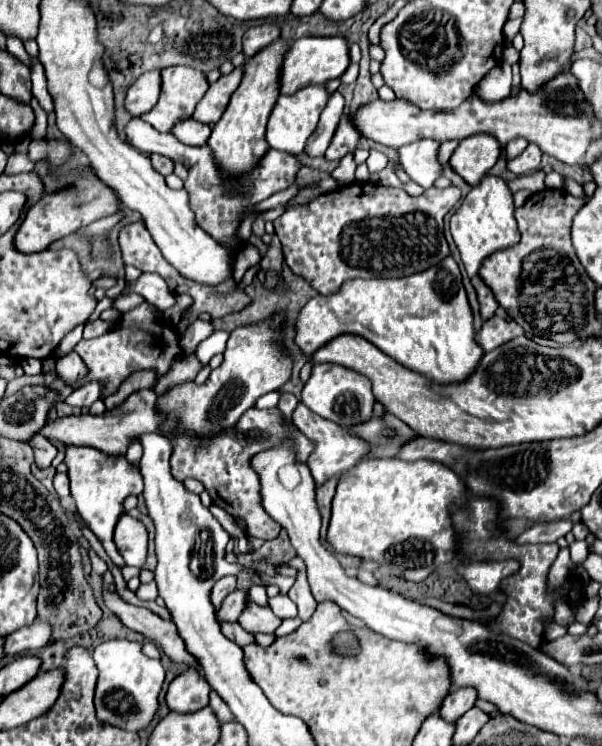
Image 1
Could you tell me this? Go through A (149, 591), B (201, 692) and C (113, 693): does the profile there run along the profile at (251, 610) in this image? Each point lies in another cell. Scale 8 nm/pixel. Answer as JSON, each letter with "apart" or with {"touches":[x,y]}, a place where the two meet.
{"A":"apart","B":"apart","C":"apart"}

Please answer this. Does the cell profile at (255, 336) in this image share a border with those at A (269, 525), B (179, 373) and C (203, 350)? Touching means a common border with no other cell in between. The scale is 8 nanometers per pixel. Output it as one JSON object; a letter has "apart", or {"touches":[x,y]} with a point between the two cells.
{"A":{"touches":[216,434]},"B":{"touches":[176,384]},"C":{"touches":[226,342]}}

